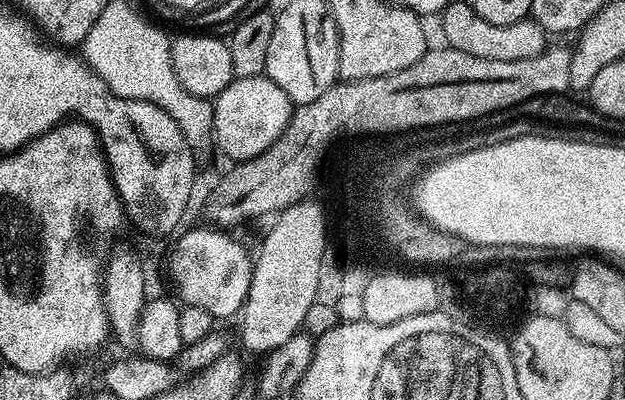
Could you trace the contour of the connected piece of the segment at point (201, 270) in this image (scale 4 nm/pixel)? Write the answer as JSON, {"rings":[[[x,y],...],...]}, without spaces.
{"rings":[[[214,226],[191,228],[184,236],[174,237],[175,245],[167,256],[167,276],[175,287],[174,295],[186,306],[201,306],[201,310],[209,310],[209,314],[216,318],[231,316],[240,311],[249,294],[251,285],[252,257],[234,240],[232,233],[220,230]]]}

